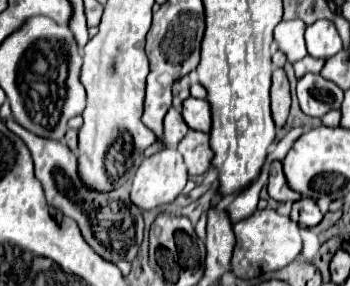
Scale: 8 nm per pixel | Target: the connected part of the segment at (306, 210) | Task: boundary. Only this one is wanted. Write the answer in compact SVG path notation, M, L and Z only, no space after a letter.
M300 199L300 201L292 203L290 219L300 223L300 225L304 225L304 227L314 227L314 225L318 225L322 221L322 213L320 213L316 201Z

